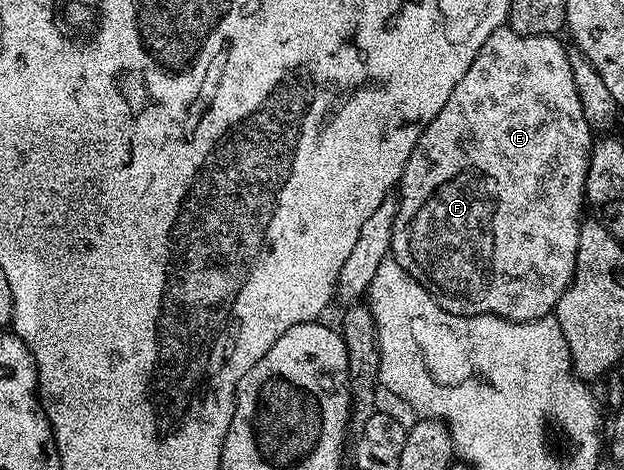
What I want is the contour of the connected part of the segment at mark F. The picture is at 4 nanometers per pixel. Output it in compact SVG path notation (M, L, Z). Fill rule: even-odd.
M508 25L495 29L495 33L491 33L491 37L487 37L487 41L483 41L483 49L479 49L479 53L475 57L471 69L467 69L467 73L463 73L463 81L459 81L459 85L455 85L455 90L451 92L451 97L447 97L447 105L443 105L443 109L439 109L439 117L435 117L435 121L431 121L431 125L427 125L427 129L419 137L419 141L411 153L411 157L403 169L399 190L395 195L397 212L393 218L393 246L391 248L391 255L392 258L399 261L399 265L403 265L403 269L407 269L407 273L411 273L411 277L415 277L415 281L419 281L419 285L423 285L423 289L427 289L427 293L431 293L433 300L447 313L455 313L456 315L498 315L499 317L510 319L516 323L526 323L527 321L544 319L554 314L559 297L563 297L563 293L569 288L570 281L573 280L573 274L575 273L575 253L579 249L579 229L583 222L581 207L583 211L587 203L585 198L585 182L587 181L587 169L589 168L589 151L593 147L595 133L587 125L587 117L583 117L583 105L579 105L579 92L575 89L575 77L571 73L569 51L567 47L564 47L564 45L560 43L561 41L562 40L555 35L540 35L539 37L520 35L511 30ZM521 85L523 85L523 89L535 89L535 87L537 87L537 89L543 89L545 93L555 93L555 107L557 107L557 113L559 113L557 119L561 119L561 133L565 133L565 159L557 159L557 175L547 175L547 173L549 173L547 169L549 169L551 163L541 165L541 169L531 169L531 167L527 167L527 161L519 161L519 159L515 159L515 163L513 163L513 159L489 159L489 139L491 139L491 143L497 141L497 131L495 131L495 125L497 125L497 123L489 117L489 93L511 93L511 91L515 91L515 89L519 91Z

